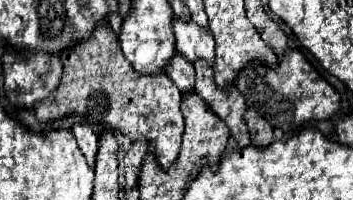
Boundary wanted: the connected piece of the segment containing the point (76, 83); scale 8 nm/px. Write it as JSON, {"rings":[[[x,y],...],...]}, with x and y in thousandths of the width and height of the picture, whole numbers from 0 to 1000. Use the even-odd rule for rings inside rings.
{"rings":[[[286,100],[269,160],[224,240],[178,260],[178,390],[161,450],[99,520],[99,570],[116,610],[218,560],[229,580],[297,580],[303,620],[337,650],[348,680],[388,700],[411,680],[439,750],[439,780],[462,840],[479,840],[501,790],[518,680],[513,580],[513,460],[467,360],[388,370],[371,310],[348,280],[331,210],[331,170],[314,150],[309,100]]]}

